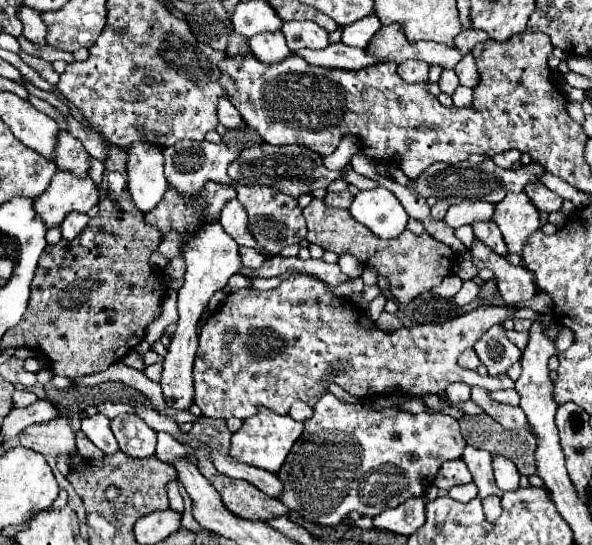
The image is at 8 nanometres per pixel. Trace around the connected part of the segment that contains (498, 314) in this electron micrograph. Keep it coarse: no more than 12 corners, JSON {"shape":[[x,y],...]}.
{"shape":[[311,275],[227,295],[199,331],[205,417],[287,415],[337,383],[443,395],[503,307],[381,331]]}

